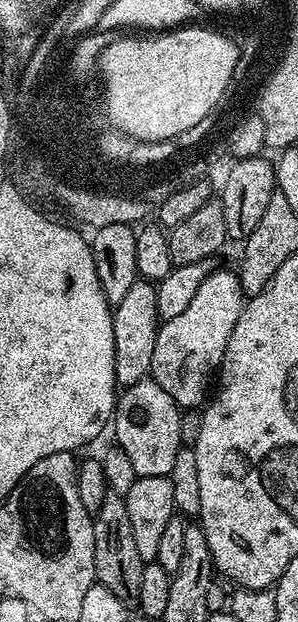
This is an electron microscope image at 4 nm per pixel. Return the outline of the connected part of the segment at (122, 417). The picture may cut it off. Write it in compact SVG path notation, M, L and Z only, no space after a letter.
M151 379L136 382L119 394L114 414L115 444L122 451L126 451L137 477L167 477L171 474L174 459L182 448L179 441L181 414L182 410L174 403L174 399L170 399L170 395L166 395L166 391L162 391L162 387L158 387L158 383Z

